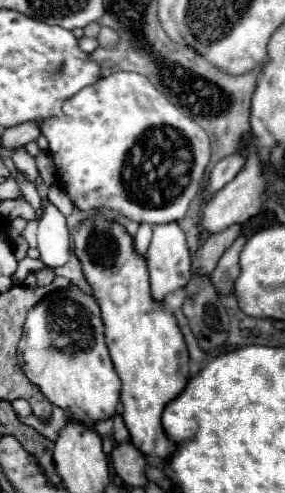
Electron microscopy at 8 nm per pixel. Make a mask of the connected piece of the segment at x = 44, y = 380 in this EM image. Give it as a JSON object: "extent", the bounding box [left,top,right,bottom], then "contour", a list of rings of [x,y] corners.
{"extent":[18,285,120,423],"contour":[[[70,285],[66,289],[58,289],[50,295],[46,295],[38,305],[34,305],[28,313],[28,319],[24,323],[24,335],[18,345],[18,363],[28,377],[30,383],[34,383],[40,393],[54,405],[64,409],[64,413],[80,423],[98,423],[104,419],[110,419],[116,413],[118,395],[120,395],[120,379],[114,371],[114,365],[108,355],[108,347],[104,341],[104,323],[100,317],[100,307],[92,295],[86,295],[76,285]]]}

